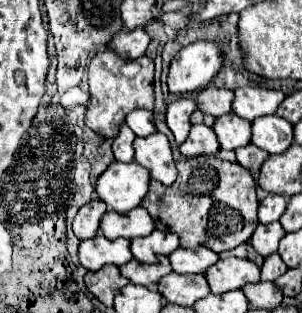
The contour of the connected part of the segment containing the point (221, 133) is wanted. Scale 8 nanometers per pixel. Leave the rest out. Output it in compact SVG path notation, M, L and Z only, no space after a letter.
M233 112L215 118L213 130L217 134L219 146L225 150L237 150L251 142L251 122L239 118Z

